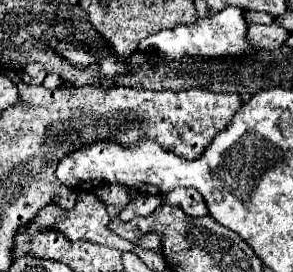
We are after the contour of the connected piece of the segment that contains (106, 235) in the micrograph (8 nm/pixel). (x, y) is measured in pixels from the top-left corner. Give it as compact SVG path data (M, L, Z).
M81 192L81 194L77 194L77 202L75 202L75 206L71 210L55 206L55 204L49 204L49 206L41 208L37 212L37 216L27 224L25 232L27 232L27 236L35 236L37 232L57 230L63 236L67 236L69 240L89 240L89 242L97 242L97 244L111 246L111 248L117 248L117 250L125 252L127 246L129 246L129 242L123 240L121 236L117 236L109 228L109 222L111 222L111 216L107 214L107 208L97 200L97 196L93 192Z

